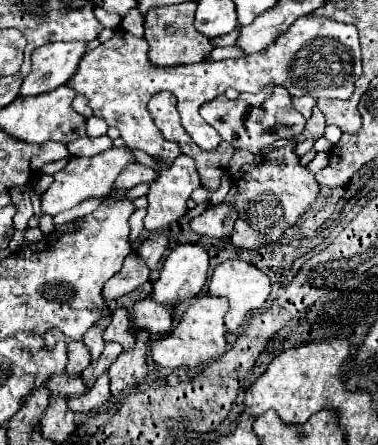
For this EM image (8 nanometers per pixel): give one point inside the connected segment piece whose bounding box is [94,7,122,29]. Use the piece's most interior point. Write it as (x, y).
(110, 20)

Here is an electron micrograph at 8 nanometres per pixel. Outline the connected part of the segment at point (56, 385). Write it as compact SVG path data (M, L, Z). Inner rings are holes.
M66 371L50 377L50 381L46 381L46 387L50 389L52 395L66 395L66 399L70 399L74 395L82 395L86 391L82 377L80 375L68 375Z

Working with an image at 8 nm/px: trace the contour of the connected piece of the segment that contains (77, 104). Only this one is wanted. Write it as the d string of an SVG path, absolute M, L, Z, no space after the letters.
M76 95L74 97L74 101L72 101L72 107L74 107L74 111L76 113L80 113L82 117L92 117L92 111L90 111L90 107L88 107L88 101L86 101L86 97L82 97L82 95Z

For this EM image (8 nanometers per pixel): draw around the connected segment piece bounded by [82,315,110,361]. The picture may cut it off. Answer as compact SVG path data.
M104 315L102 321L98 321L98 325L94 325L94 329L90 329L90 333L86 333L86 337L82 339L84 345L86 345L86 347L90 349L90 353L92 353L92 361L96 361L98 355L102 353L102 349L104 349L102 333L104 333L104 329L108 327L108 323L110 323L110 315Z

